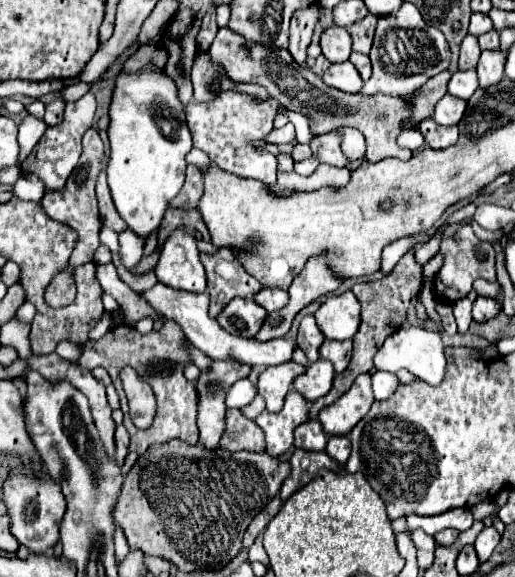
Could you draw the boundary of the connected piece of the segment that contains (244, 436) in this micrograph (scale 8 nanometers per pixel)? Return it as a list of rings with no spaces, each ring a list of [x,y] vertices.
[[[226,410],[226,430],[220,438],[224,450],[262,452],[262,430],[254,420],[248,420],[240,410]]]

